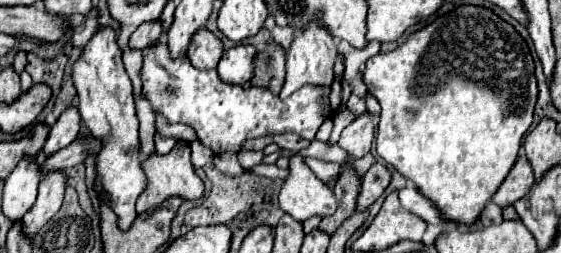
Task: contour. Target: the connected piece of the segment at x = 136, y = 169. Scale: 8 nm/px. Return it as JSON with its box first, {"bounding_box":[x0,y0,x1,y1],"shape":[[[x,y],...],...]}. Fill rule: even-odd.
{"bounding_box":[73,27,147,231],"shape":[[[111,27],[95,33],[83,49],[79,61],[73,65],[73,81],[77,87],[79,115],[87,125],[91,137],[101,141],[101,151],[95,163],[93,189],[99,199],[105,199],[117,215],[117,227],[127,231],[135,221],[135,201],[147,187],[147,177],[139,159],[139,119],[135,115],[133,89],[121,61],[117,35]]]}

